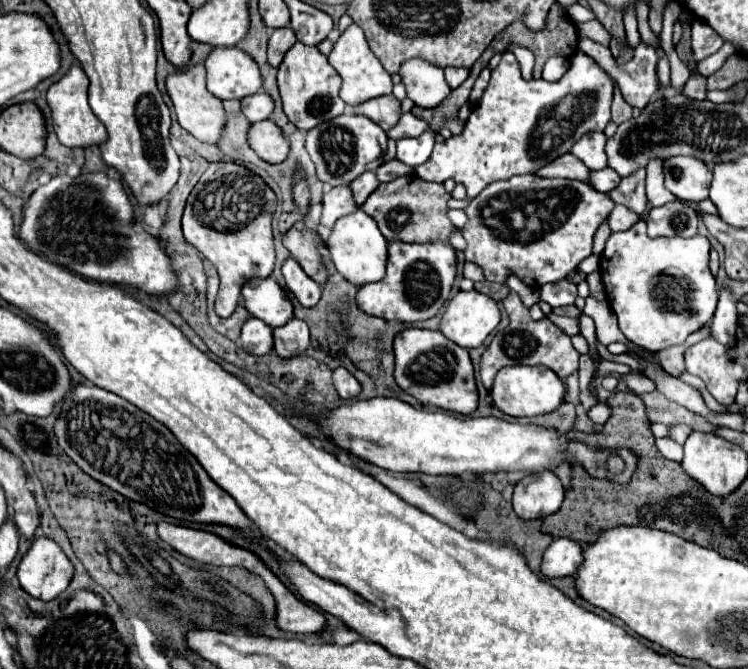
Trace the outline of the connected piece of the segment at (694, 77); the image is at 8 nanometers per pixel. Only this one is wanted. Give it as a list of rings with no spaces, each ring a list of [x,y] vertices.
[[[691,73],[689,81],[683,87],[683,95],[693,99],[705,99],[705,77],[701,73]]]

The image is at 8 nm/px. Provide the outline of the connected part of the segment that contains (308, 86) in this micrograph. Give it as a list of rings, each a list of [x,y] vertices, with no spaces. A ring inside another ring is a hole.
[[[301,41],[287,51],[283,63],[279,65],[279,75],[277,75],[281,99],[283,99],[283,111],[289,117],[289,121],[299,127],[299,129],[313,129],[319,123],[333,119],[345,111],[345,103],[339,97],[341,89],[341,77],[339,73],[329,65],[327,55],[323,55],[317,47],[303,45]]]

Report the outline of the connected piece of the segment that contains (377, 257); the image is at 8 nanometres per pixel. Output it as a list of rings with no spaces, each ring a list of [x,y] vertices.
[[[359,209],[351,215],[339,219],[325,243],[327,243],[335,269],[353,285],[361,287],[361,285],[383,279],[385,265],[387,265],[387,241],[383,239],[375,219],[369,217],[365,211]]]

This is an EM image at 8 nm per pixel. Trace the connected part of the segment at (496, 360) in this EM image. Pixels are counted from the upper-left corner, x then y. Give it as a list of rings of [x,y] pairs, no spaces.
[[[511,291],[503,303],[505,303],[505,311],[509,313],[515,329],[513,329],[513,325],[509,325],[503,333],[497,333],[493,337],[491,345],[485,349],[483,359],[481,359],[481,381],[483,381],[485,389],[491,389],[497,371],[507,365],[545,365],[545,367],[553,369],[561,379],[569,377],[571,373],[575,373],[579,369],[579,353],[571,345],[571,337],[567,333],[563,333],[559,327],[555,327],[547,317],[533,321],[529,315],[529,309],[521,303],[521,299],[515,291]]]

